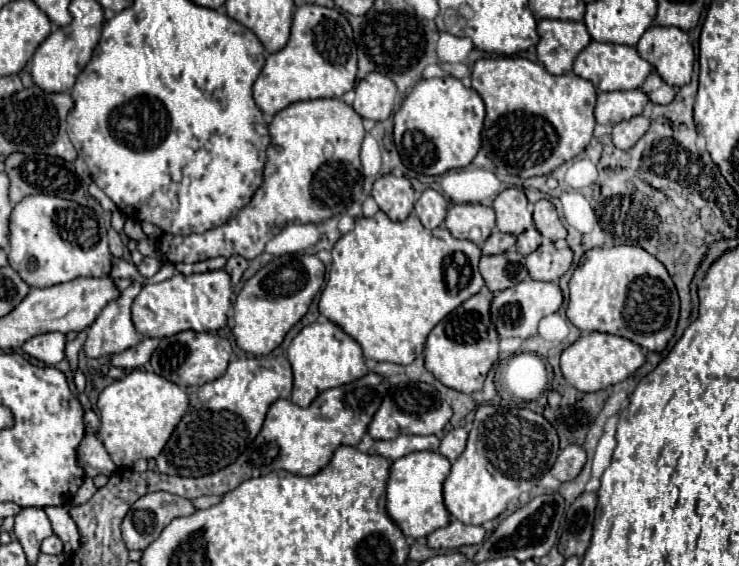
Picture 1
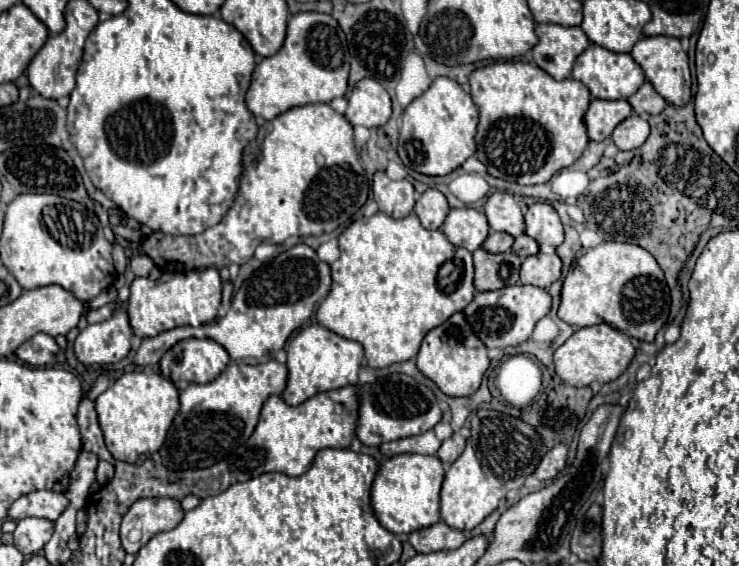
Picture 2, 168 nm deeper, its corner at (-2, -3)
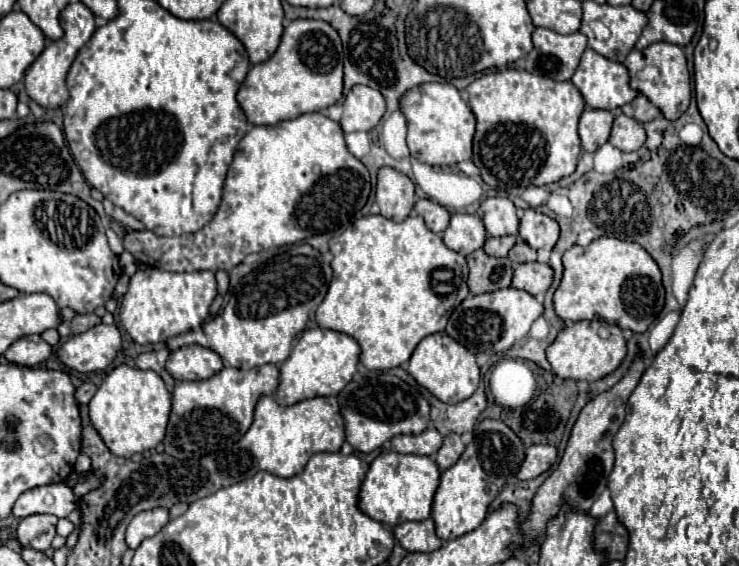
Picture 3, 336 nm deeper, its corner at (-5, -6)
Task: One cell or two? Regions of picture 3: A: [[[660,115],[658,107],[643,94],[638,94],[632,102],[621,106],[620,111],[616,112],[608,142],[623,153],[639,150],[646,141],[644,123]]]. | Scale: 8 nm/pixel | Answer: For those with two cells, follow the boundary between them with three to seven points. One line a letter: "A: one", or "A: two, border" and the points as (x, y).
A: two, border (619, 111), (633, 117), (642, 125)

